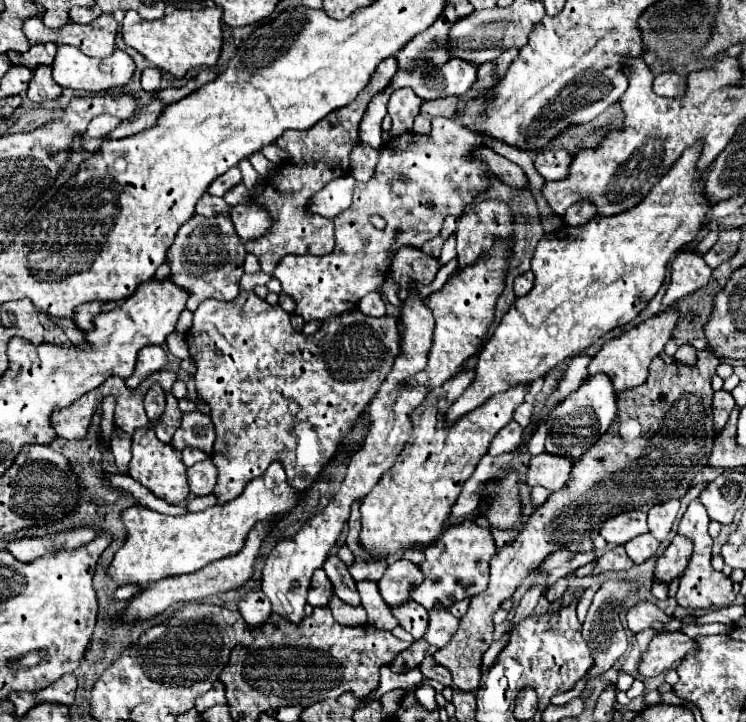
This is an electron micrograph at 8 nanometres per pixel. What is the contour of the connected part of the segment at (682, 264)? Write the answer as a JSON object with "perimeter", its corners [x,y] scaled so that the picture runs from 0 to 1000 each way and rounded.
{"perimeter":[[[912,348],[901,364],[901,384],[895,403],[887,414],[890,425],[898,425],[909,414],[936,403],[952,389],[954,373],[946,367],[938,350],[933,348]]]}

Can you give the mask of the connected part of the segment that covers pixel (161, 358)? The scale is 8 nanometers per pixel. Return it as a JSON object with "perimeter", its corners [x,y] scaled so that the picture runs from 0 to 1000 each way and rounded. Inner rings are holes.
{"perimeter":[[[198,478],[196,483],[190,483],[190,489],[185,489],[185,500],[182,500],[182,511],[180,517],[169,525],[169,533],[174,539],[180,539],[185,530],[190,530],[198,519],[220,511],[220,506],[225,503],[223,486],[217,483],[217,478]]]}

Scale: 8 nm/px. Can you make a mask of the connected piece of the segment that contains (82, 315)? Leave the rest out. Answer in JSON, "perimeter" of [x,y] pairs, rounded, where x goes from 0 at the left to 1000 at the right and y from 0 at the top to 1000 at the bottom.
{"perimeter":[[[118,420],[118,422],[110,422],[102,428],[102,439],[99,439],[99,447],[107,453],[107,456],[126,456],[126,439],[131,434],[139,434],[139,431],[147,431],[153,428],[155,420]]]}

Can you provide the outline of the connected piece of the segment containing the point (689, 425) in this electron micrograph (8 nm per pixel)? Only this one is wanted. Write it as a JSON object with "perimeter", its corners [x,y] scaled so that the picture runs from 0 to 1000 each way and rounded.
{"perimeter":[[[941,483],[933,489],[933,506],[917,506],[917,503],[898,503],[893,506],[885,494],[874,497],[871,519],[863,533],[855,533],[850,539],[839,539],[828,544],[828,578],[823,589],[791,619],[791,627],[786,633],[777,633],[767,644],[767,661],[759,666],[759,672],[737,683],[729,699],[724,699],[710,719],[700,727],[694,744],[673,758],[668,769],[657,777],[657,810],[649,821],[630,830],[630,841],[625,852],[617,857],[614,874],[606,880],[603,891],[592,899],[587,899],[579,913],[595,924],[603,927],[606,943],[619,957],[638,957],[643,949],[643,913],[649,902],[660,891],[662,863],[660,849],[670,841],[676,830],[684,830],[689,816],[700,807],[700,802],[708,796],[708,791],[721,788],[729,771],[748,760],[769,760],[769,763],[791,763],[796,760],[796,744],[802,741],[802,733],[807,724],[834,708],[858,705],[869,708],[879,697],[890,697],[895,691],[914,691],[925,675],[925,666],[933,661],[933,655],[949,641],[949,633],[954,627],[957,614],[957,586],[954,586],[954,519],[960,517],[960,508],[965,506],[965,497],[957,494],[952,483]]]}

